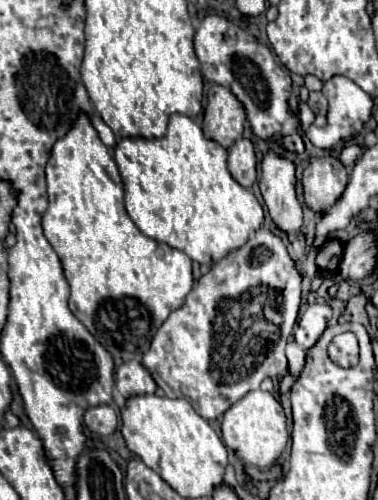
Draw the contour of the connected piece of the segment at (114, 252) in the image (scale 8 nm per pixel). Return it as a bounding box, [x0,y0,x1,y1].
[42,114,192,362]

